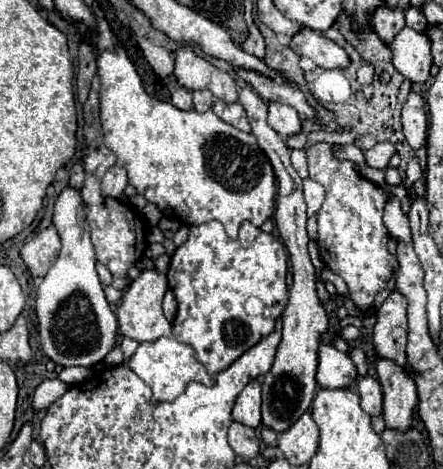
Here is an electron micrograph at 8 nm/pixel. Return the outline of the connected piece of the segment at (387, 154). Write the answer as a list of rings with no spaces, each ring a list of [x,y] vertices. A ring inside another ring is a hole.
[[[382,141],[382,143],[376,143],[372,149],[368,149],[364,155],[366,155],[366,163],[370,167],[378,167],[378,169],[386,169],[388,167],[388,161],[390,157],[394,155],[394,145],[390,141]]]

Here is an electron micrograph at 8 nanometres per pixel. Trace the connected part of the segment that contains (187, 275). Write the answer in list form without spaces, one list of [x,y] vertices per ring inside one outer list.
[[[220,221],[190,227],[188,241],[176,249],[166,273],[168,287],[174,291],[178,303],[172,329],[178,341],[186,341],[186,345],[194,349],[196,359],[206,367],[210,375],[230,367],[240,355],[244,355],[260,339],[268,337],[274,331],[274,323],[288,303],[286,261],[288,257],[284,245],[270,233],[264,233],[262,229],[254,227],[250,221],[244,221],[240,225],[238,239],[230,239]]]

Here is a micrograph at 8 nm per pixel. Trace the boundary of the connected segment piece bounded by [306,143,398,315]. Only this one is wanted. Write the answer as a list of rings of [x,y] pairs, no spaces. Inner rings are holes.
[[[316,143],[306,147],[310,179],[318,181],[326,189],[324,203],[316,213],[320,257],[330,271],[348,283],[350,299],[356,303],[356,307],[372,315],[376,293],[386,287],[388,279],[398,267],[396,255],[392,255],[386,247],[390,233],[382,221],[384,205],[388,203],[388,191],[362,177],[354,169],[352,161],[336,159],[334,147],[336,145],[330,143]]]

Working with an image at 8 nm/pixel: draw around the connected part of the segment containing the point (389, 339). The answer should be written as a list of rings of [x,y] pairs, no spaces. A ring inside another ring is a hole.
[[[390,293],[388,299],[382,303],[378,321],[374,325],[374,349],[376,355],[382,359],[390,359],[396,365],[408,369],[406,361],[406,335],[408,335],[408,321],[406,321],[406,307],[408,301],[400,293]]]

